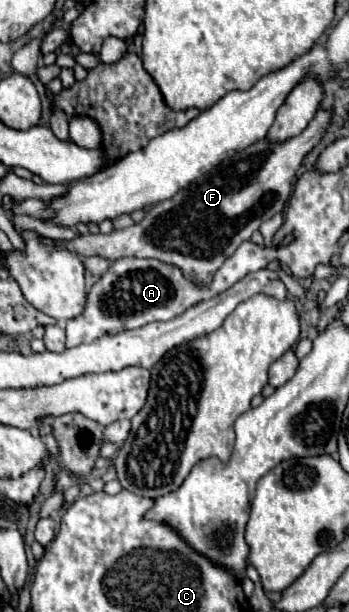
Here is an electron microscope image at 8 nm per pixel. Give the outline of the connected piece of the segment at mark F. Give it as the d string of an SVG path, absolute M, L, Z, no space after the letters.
M318 110L300 136L282 144L268 144L264 140L252 144L222 162L210 174L176 192L172 198L154 204L142 222L124 230L114 230L112 234L80 234L78 238L54 248L76 252L78 256L100 256L106 260L118 260L122 256L156 258L182 268L194 282L210 282L224 260L232 256L244 240L250 240L262 222L286 208L296 170L304 156L322 140L330 124L332 112Z

